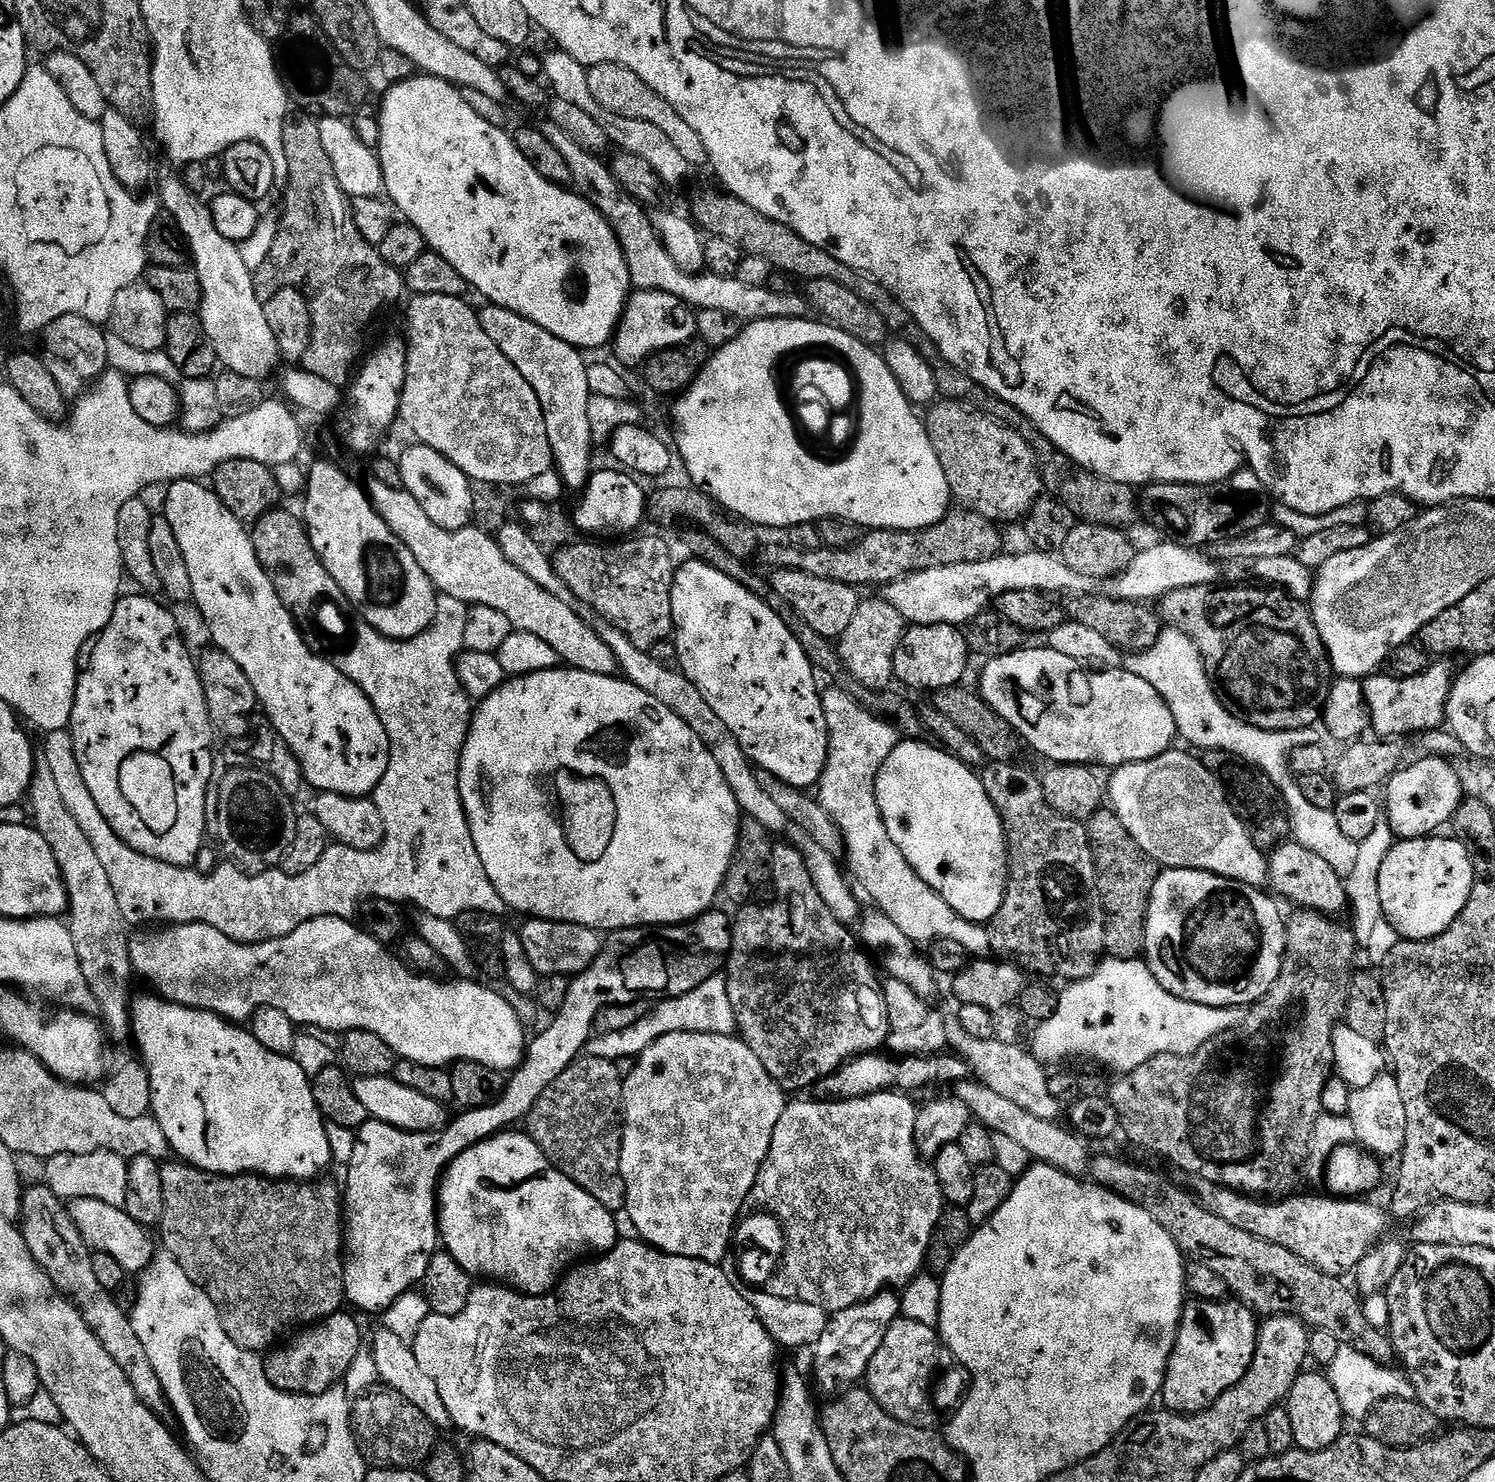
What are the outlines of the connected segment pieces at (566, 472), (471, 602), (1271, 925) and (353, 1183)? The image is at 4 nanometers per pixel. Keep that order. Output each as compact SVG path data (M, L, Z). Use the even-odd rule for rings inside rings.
M488 304L484 308L480 312L483 329L538 395L553 465L560 475L563 487L567 491L583 491L594 470L592 448L596 446L590 427L589 399L593 394L588 386L587 370L590 366L583 358L585 355L548 330L543 330L542 326L522 318L520 314L496 305Z
M376 479L370 484L366 491L376 507L376 513L404 543L406 550L414 554L418 566L426 570L437 593L461 600L469 606L490 606L490 610L506 614L515 631L542 638L542 642L547 642L567 667L586 670L595 676L617 675L614 650L602 642L595 627L591 623L587 624L575 607L566 605L512 565L491 535L488 537L477 526L469 526L457 532L442 530L442 526L434 526L434 522L426 518L426 510L418 506L418 498L409 492L391 488Z
M1164 868L1154 882L1146 918L1144 956L1154 978L1170 994L1211 1008L1242 1008L1261 1000L1282 970L1286 927L1277 901L1266 893L1249 884L1193 868Z
M709 910L696 919L688 921L687 924L670 924L667 926L649 926L647 928L620 928L617 932L611 933L603 941L598 958L594 958L592 965L587 970L581 972L569 983L568 993L566 994L566 1002L562 1002L562 1010L558 1010L551 1017L552 1025L549 1028L544 1028L536 1037L529 1039L526 1044L524 1053L524 1061L520 1063L520 1067L511 1073L510 1079L505 1083L504 1092L496 1100L495 1104L489 1104L487 1108L469 1108L461 1111L460 1117L449 1119L448 1123L443 1128L434 1132L407 1132L406 1130L398 1130L394 1126L390 1126L386 1122L378 1122L369 1118L356 1132L356 1145L354 1146L354 1158L346 1165L348 1172L348 1188L343 1189L342 1203L344 1206L344 1218L346 1221L346 1251L344 1253L344 1295L347 1303L353 1309L361 1308L364 1312L383 1313L385 1309L391 1307L395 1300L403 1298L404 1295L411 1293L423 1281L426 1270L430 1266L430 1258L438 1250L438 1189L442 1179L442 1173L451 1164L454 1158L458 1158L466 1150L470 1150L475 1144L481 1144L483 1140L488 1140L496 1135L497 1132L502 1132L511 1129L516 1124L523 1121L530 1114L532 1107L538 1102L538 1098L542 1098L542 1094L546 1094L549 1086L566 1071L570 1065L587 1049L589 1040L594 1035L592 1027L596 1024L596 1019L599 1018L600 1012L604 1012L607 1008L620 1008L623 1004L636 1004L639 1000L652 1000L651 1002L659 1002L663 999L678 998L682 994L686 994L690 990L694 990L694 986L702 986L702 982L706 982L706 978L717 975L725 967L728 959L728 952L732 948L732 920L724 912L716 912L717 910Z

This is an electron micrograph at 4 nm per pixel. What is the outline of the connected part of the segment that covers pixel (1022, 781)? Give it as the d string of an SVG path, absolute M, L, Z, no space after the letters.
M993 760L985 763L979 773L982 786L1004 824L1004 838L1008 841L1008 886L998 914L987 925L990 946L997 957L1019 966L1025 973L1061 976L1064 982L1081 980L1094 974L1105 955L1104 922L1098 903L1096 864L1088 847L1088 830L1081 821L1050 810L1050 802L1042 794L1040 776L1018 765Z

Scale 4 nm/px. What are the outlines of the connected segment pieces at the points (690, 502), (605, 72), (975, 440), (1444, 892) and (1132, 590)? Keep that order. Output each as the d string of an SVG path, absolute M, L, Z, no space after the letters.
M685 486L685 488L660 488L656 493L649 495L646 500L646 516L649 521L656 524L672 524L675 520L685 520L685 525L695 526L700 531L710 534L718 546L730 550L730 554L737 556L739 560L751 561L752 555L761 547L757 525L741 520L720 507L716 501L700 491L699 488Z
M593 64L587 71L594 102L598 102L602 110L610 110L610 114L618 114L622 118L634 118L638 122L650 122L658 126L658 130L662 130L662 134L666 134L666 138L674 142L675 148L682 153L682 158L686 158L686 162L693 166L708 164L706 146L702 146L698 130L693 130L682 119L682 114L678 114L678 110L674 110L674 106L670 106L670 102L662 98L662 94L650 90L650 86L646 86L646 82L642 82L642 78L634 74L634 70L626 70L626 66L621 64Z
M941 399L927 409L926 427L928 437L934 446L934 454L938 454L938 462L942 462L942 470L946 470L946 482L950 486L953 497L961 500L963 507L970 512L982 514L997 525L1005 526L1011 520L1023 521L1034 502L1042 495L1042 469L1032 450L1007 424L992 419L987 412L980 411L975 404L962 400Z
M1444 834L1425 836L1422 840L1393 843L1378 874L1378 898L1382 898L1384 920L1392 923L1397 937L1406 940L1433 940L1462 914L1473 886L1478 882L1478 868L1473 853L1460 838L1447 840Z
M1163 542L1153 548L1137 551L1126 572L1113 576L1107 581L1106 592L1113 600L1134 600L1137 602L1156 602L1160 597L1179 588L1189 588L1199 584L1216 584L1217 561L1209 558L1203 551L1185 548L1175 542Z

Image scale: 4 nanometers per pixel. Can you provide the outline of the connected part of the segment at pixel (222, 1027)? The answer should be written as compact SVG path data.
M149 994L149 996L137 995L131 1003L131 1035L134 1037L134 1043L140 1047L139 1059L142 1061L144 1068L150 1078L152 1087L152 1111L151 1115L156 1117L158 1126L162 1126L162 1134L166 1134L169 1149L176 1152L181 1161L190 1164L194 1168L200 1168L203 1172L216 1172L220 1176L239 1176L241 1174L255 1174L258 1176L267 1176L274 1180L299 1180L307 1182L317 1179L328 1168L328 1164L333 1163L330 1154L330 1141L326 1139L326 1123L324 1115L318 1110L314 1102L312 1093L312 1081L298 1066L292 1056L283 1056L274 1054L258 1042L258 1038L252 1036L247 1027L231 1020L223 1020L218 1014L198 1010L197 1008L187 1008L181 1004L175 1004L162 996Z

